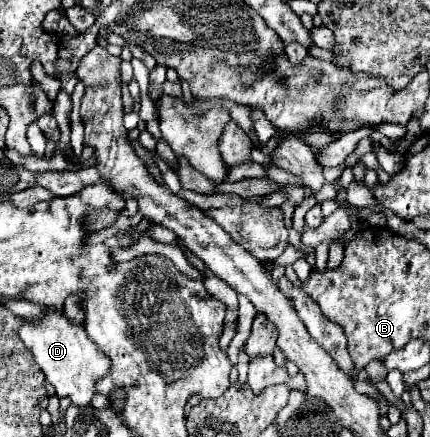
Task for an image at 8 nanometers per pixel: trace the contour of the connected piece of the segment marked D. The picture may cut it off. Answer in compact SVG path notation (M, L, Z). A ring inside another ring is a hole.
M43 308L43 320L27 320L21 326L19 338L31 350L37 366L43 370L45 378L55 386L59 398L67 396L75 406L87 406L95 394L95 384L109 374L109 356L105 356L85 334L83 324L71 324L63 312Z

